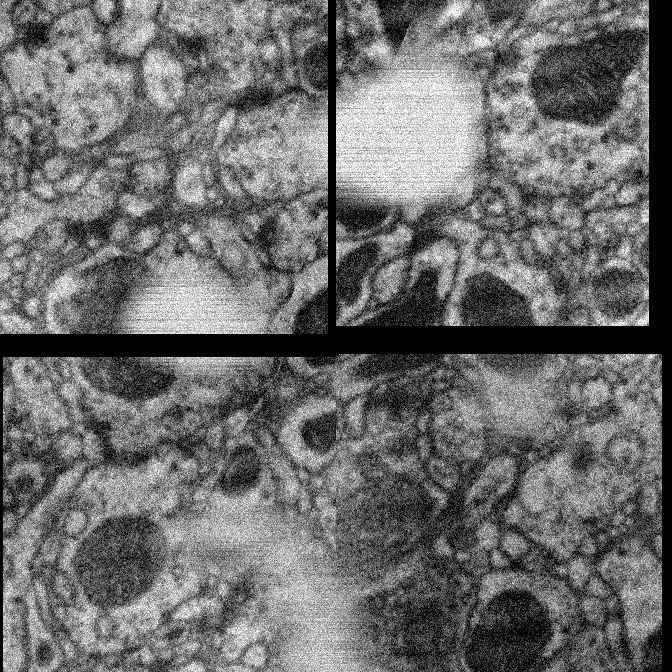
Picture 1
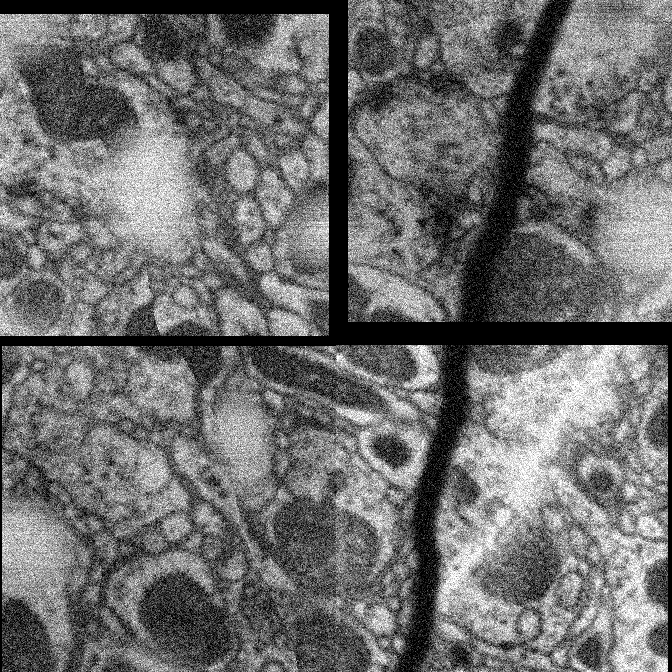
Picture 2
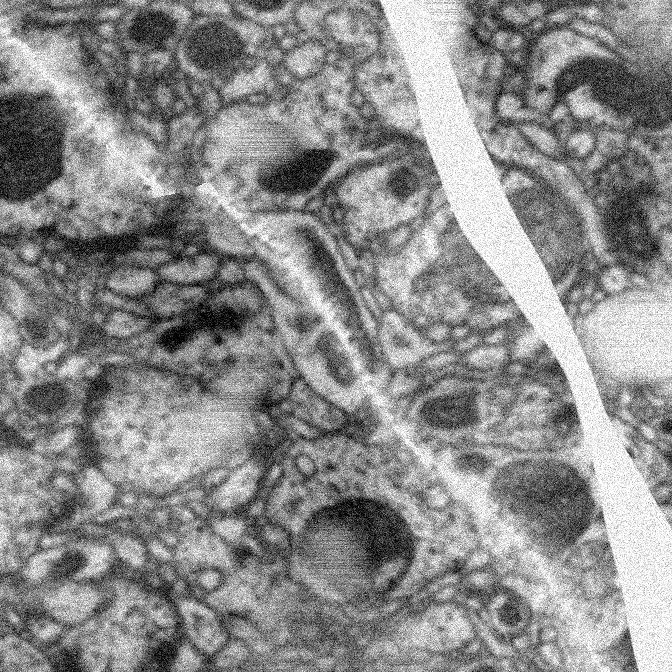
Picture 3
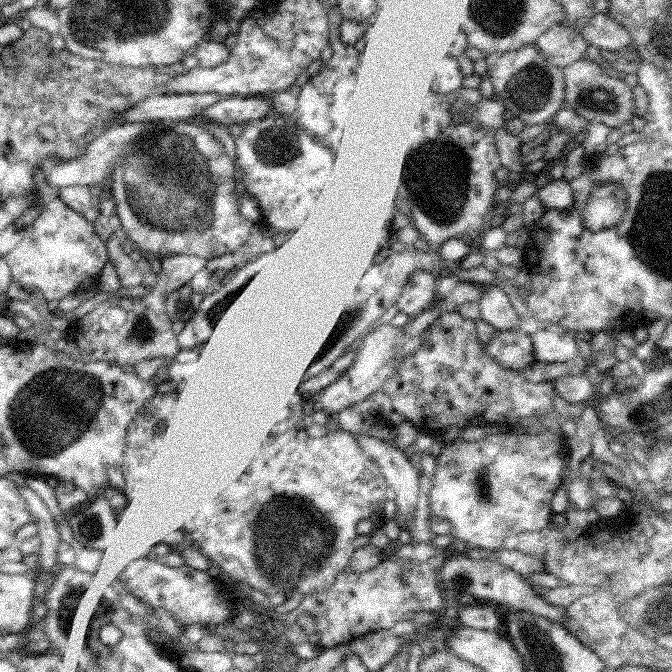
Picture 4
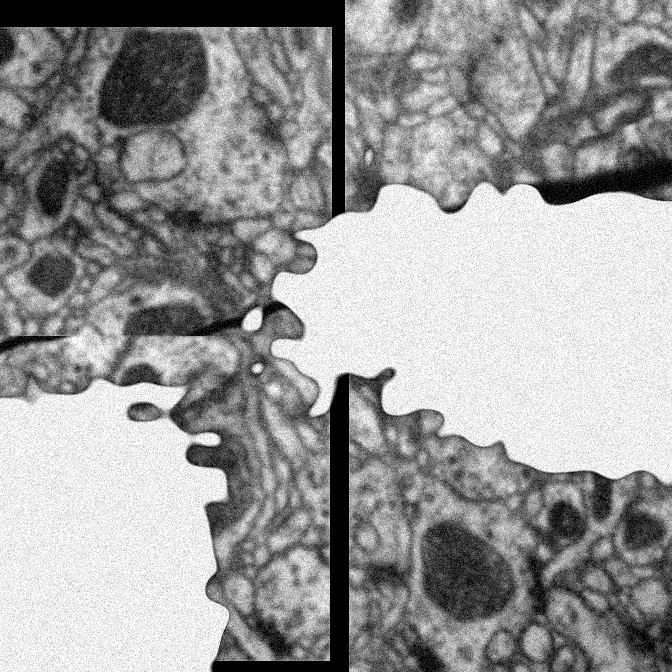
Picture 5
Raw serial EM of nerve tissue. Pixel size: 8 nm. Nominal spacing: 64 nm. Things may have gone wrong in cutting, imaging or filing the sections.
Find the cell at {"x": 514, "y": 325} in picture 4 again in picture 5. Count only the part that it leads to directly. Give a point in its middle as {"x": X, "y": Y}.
{"x": 279, "y": 246}

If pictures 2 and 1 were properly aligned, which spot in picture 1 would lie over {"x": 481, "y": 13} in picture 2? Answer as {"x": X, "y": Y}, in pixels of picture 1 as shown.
{"x": 227, "y": 27}

